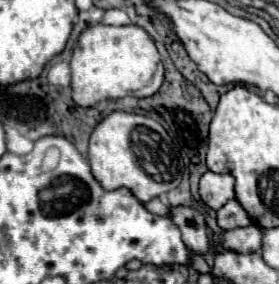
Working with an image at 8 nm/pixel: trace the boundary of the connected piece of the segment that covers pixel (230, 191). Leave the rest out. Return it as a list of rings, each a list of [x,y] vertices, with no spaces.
[[[206,172],[200,178],[200,198],[206,206],[218,210],[234,198],[234,180],[228,174]]]

